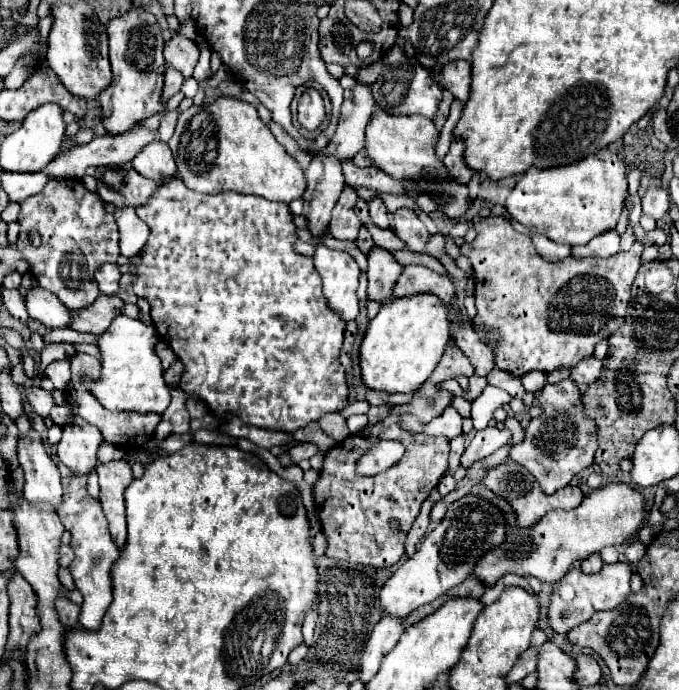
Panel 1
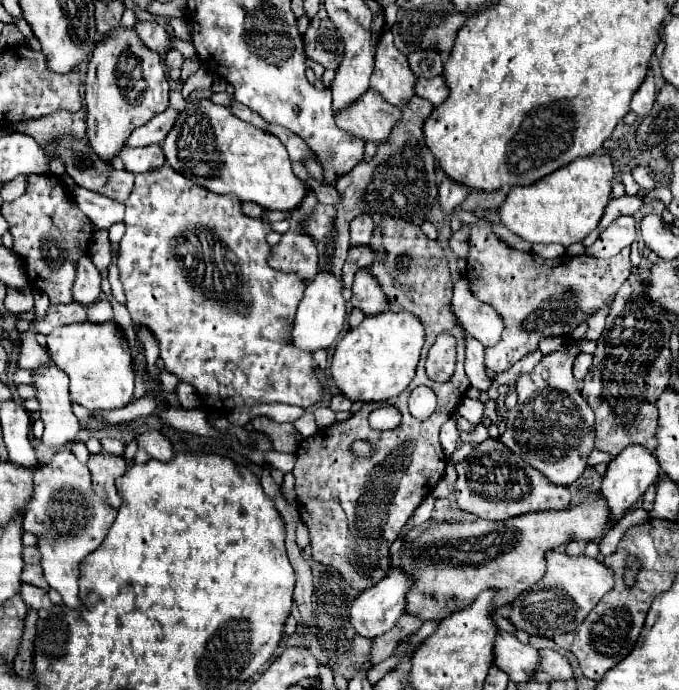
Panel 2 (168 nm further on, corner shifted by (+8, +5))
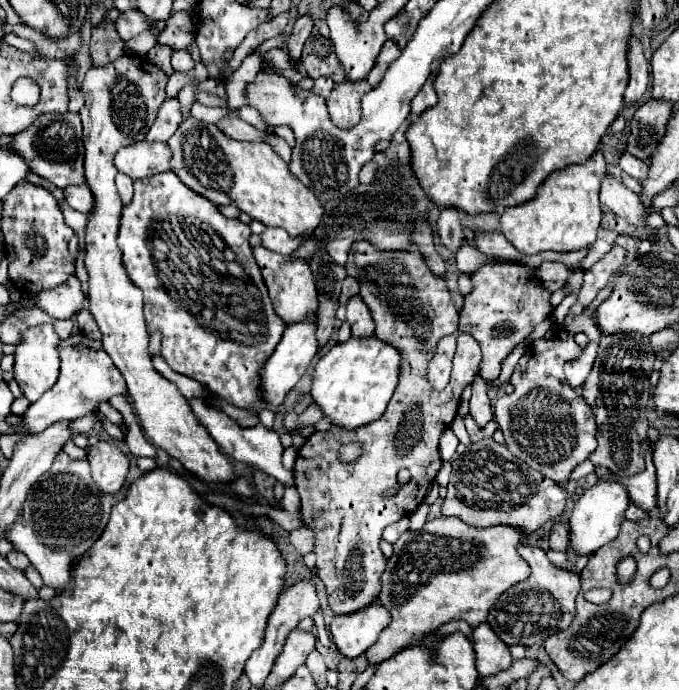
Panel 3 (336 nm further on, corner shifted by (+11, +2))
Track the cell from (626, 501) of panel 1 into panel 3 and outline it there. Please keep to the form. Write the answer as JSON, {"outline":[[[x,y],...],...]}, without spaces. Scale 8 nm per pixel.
{"outline":[[[438,516],[434,520],[428,520],[422,526],[422,530],[404,532],[394,544],[394,554],[388,560],[386,572],[382,574],[382,590],[378,594],[378,602],[392,614],[392,622],[380,634],[378,642],[372,648],[368,648],[366,652],[368,660],[380,664],[390,656],[394,656],[396,650],[410,646],[414,638],[420,638],[450,620],[466,620],[470,622],[472,628],[486,622],[492,604],[496,604],[496,598],[500,598],[502,592],[516,586],[518,582],[524,582],[530,576],[528,562],[518,554],[518,546],[526,542],[528,536],[520,532],[520,528],[508,528],[508,526],[472,528],[460,522],[458,518],[448,518],[448,516]]]}

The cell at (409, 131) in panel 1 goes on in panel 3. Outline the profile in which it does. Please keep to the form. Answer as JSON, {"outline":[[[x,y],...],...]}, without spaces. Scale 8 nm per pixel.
{"outline":[[[366,80],[336,84],[330,98],[326,100],[332,122],[338,128],[354,128],[362,120],[360,96],[370,92],[372,86]]]}

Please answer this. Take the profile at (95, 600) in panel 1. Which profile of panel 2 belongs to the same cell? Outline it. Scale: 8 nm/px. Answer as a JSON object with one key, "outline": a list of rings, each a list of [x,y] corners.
{"outline":[[[69,449],[55,453],[33,475],[33,495],[27,503],[23,531],[37,537],[45,581],[55,589],[67,607],[79,607],[79,561],[103,543],[115,519],[115,509],[99,499],[91,485],[87,465],[79,463]]]}

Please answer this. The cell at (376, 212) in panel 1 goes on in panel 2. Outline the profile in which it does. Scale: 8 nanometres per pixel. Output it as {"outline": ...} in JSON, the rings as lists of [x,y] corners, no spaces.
{"outline":[[[355,217],[355,221],[351,221],[351,239],[349,239],[351,247],[367,245],[373,229],[375,229],[375,223],[371,217]]]}

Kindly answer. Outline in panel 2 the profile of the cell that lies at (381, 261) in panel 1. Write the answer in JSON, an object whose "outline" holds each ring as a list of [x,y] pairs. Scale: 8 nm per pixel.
{"outline":[[[369,269],[357,271],[355,283],[353,283],[351,305],[353,305],[353,309],[363,311],[367,317],[389,311],[387,297],[383,297],[383,291],[379,289],[379,285],[375,285],[375,279],[371,277]]]}

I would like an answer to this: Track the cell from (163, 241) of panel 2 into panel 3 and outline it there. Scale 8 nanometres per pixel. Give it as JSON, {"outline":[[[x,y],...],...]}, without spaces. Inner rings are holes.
{"outline":[[[170,170],[144,180],[134,180],[134,198],[122,210],[118,234],[118,246],[122,250],[126,274],[132,284],[144,292],[144,318],[148,334],[162,334],[160,354],[166,364],[178,374],[198,380],[206,390],[238,408],[260,404],[260,398],[256,398],[256,368],[260,368],[260,364],[272,356],[286,328],[284,320],[276,316],[268,288],[256,270],[252,246],[248,242],[250,234],[250,226],[236,218],[226,218],[216,204],[204,200],[204,196],[198,192],[188,190]],[[156,218],[164,218],[164,282],[160,280],[158,266],[152,256],[150,234],[158,222]],[[232,264],[238,264],[244,272],[248,272],[248,276],[238,278],[230,274]]]}

